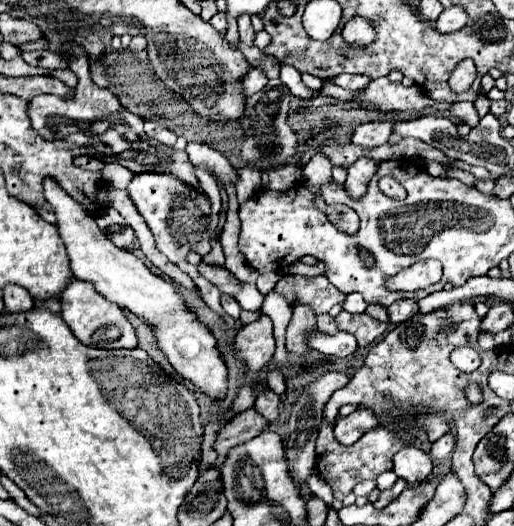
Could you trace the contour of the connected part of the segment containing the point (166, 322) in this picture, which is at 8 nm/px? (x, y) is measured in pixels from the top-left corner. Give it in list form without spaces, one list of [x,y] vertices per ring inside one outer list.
[[[44,178],[42,190],[46,202],[56,214],[56,228],[60,232],[60,238],[64,240],[72,274],[78,280],[94,282],[98,292],[102,292],[108,300],[120,304],[120,308],[128,308],[136,316],[144,318],[150,326],[154,326],[158,344],[168,356],[174,370],[182,378],[192,380],[210,398],[220,400],[226,394],[226,364],[216,348],[216,338],[210,334],[208,326],[204,326],[188,310],[182,296],[178,294],[178,288],[170,280],[152,274],[146,264],[132,252],[116,248],[96,226],[94,216],[84,210],[82,204],[78,204],[68,192],[64,192],[54,178]]]

